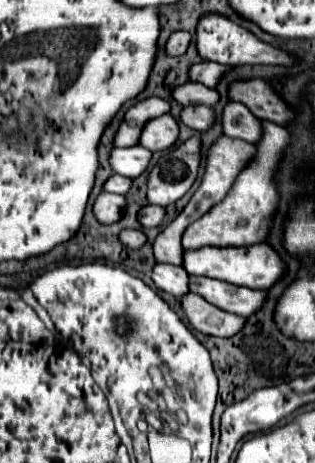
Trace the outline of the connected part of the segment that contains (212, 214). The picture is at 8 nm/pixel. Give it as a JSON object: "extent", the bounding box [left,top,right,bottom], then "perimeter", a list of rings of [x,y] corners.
{"extent":[182,121,288,249],"perimeter":[[[262,121],[262,129],[264,129],[264,133],[262,133],[262,139],[256,143],[254,157],[240,171],[240,175],[236,177],[228,195],[218,205],[214,205],[206,215],[202,215],[194,223],[190,223],[186,227],[186,231],[182,233],[184,249],[200,249],[206,245],[216,245],[216,247],[254,245],[254,243],[264,241],[264,237],[268,233],[268,223],[278,205],[278,195],[276,195],[272,177],[274,177],[278,157],[288,143],[288,133],[284,127],[280,127],[272,121]]]}

